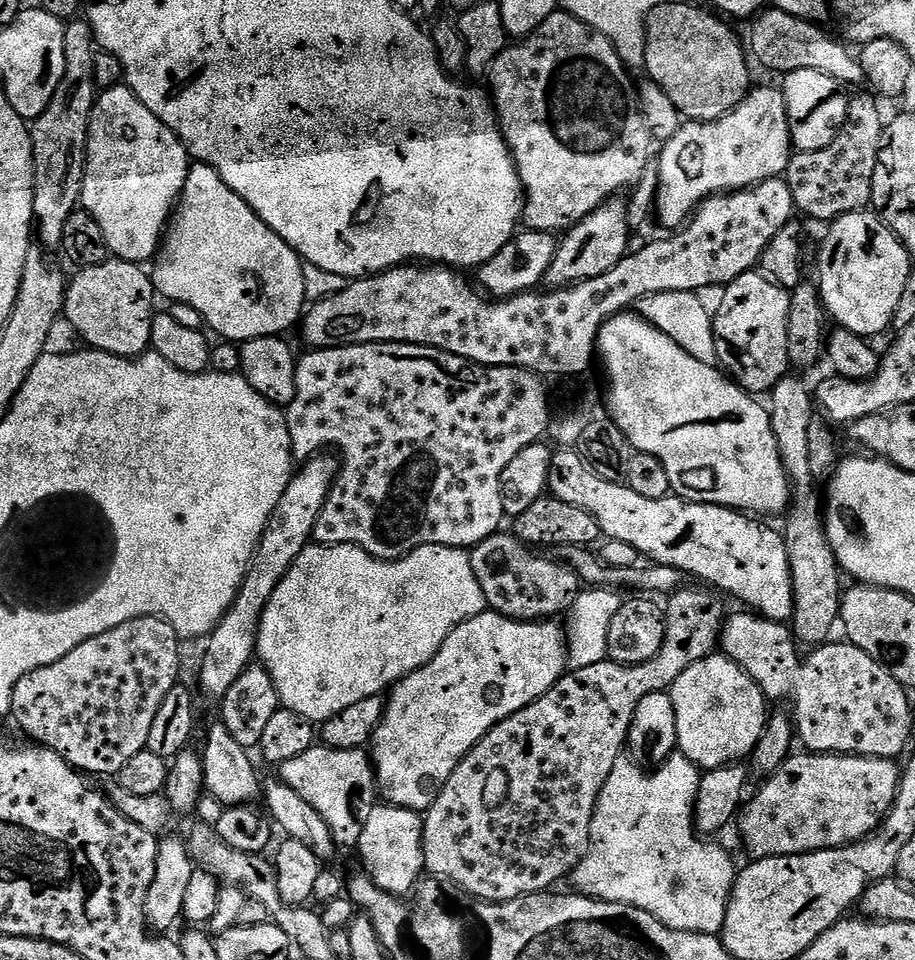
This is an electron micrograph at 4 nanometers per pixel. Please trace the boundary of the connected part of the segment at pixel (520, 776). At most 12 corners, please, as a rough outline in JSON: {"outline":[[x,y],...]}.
{"outline":[[711,587],[641,664],[565,671],[422,816],[424,866],[495,904],[588,853],[634,710],[717,651]]}

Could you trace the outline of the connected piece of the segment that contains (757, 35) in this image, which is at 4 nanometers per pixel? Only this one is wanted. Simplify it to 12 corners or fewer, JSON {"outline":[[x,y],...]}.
{"outline":[[772,6],[751,24],[750,52],[772,72],[822,70],[865,83],[847,43]]}

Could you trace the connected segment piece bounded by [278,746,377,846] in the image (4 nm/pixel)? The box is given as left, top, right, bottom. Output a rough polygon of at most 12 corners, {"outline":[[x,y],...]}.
{"outline":[[314,746],[278,778],[333,841],[359,841],[352,800],[377,791],[367,751]]}

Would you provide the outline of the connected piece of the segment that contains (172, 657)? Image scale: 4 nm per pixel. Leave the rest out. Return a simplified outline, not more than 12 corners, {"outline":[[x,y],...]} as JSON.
{"outline":[[158,616],[23,676],[11,715],[77,772],[147,749],[179,681]]}

